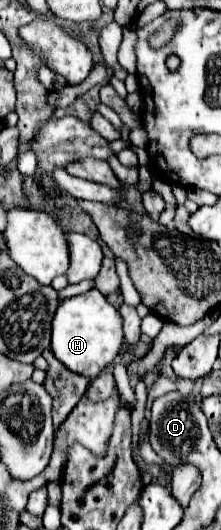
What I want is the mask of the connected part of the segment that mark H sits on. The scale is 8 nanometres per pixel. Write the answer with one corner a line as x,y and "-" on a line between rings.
93,288
81,296
65,298
59,302
57,312
53,316
51,350
55,358
65,364
65,368
93,380
105,366
113,362
113,358
119,354
121,344
123,344
121,316
99,290

